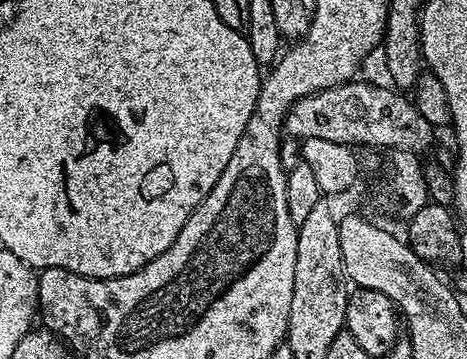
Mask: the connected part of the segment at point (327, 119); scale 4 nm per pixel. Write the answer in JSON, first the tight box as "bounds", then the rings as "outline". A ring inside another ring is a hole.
{"bounds":[284,82,435,155],"outline":[[[357,82],[340,83],[338,87],[316,91],[313,95],[295,101],[289,112],[285,114],[284,134],[300,141],[319,138],[331,144],[356,145],[355,143],[358,143],[361,147],[389,147],[390,152],[406,151],[416,155],[425,153],[433,143],[435,128],[427,121],[423,121],[423,113],[419,113],[412,98],[389,85],[376,87],[373,83]]]}

